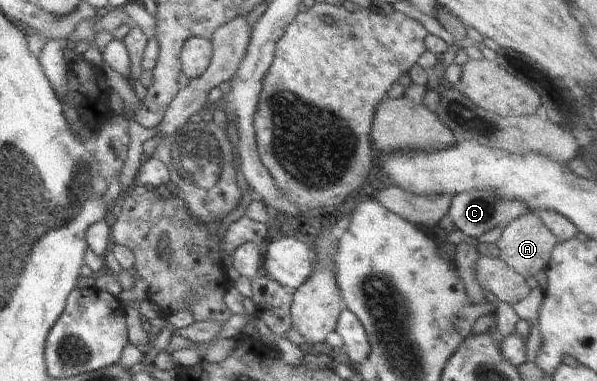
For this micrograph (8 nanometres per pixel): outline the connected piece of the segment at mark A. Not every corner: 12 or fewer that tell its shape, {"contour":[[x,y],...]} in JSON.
{"contour":[[533,211],[512,219],[499,258],[524,279],[546,269],[559,239]]}

